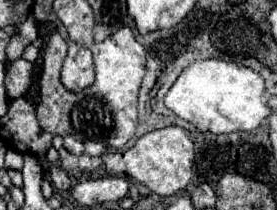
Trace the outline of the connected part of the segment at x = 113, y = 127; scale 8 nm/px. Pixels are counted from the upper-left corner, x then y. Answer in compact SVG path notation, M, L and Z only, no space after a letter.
M121 27L91 48L95 68L95 83L81 91L71 93L63 87L59 73L67 55L67 43L59 33L53 33L43 51L43 69L39 79L41 101L37 105L37 121L43 131L51 135L71 135L77 141L101 141L107 147L121 149L135 133L137 125L137 93L145 75L145 47L133 37L129 27Z

